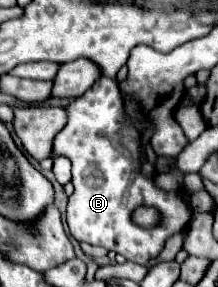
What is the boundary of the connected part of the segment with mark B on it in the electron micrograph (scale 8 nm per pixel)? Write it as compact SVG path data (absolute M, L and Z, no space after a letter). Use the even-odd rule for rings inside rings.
M79 58L67 62L59 68L55 76L53 98L77 98L67 106L69 120L67 126L55 136L53 156L67 156L73 164L73 198L67 206L67 226L77 242L87 242L93 246L103 246L123 254L129 262L149 264L161 254L163 244L169 236L183 230L191 216L189 192L183 188L161 190L153 176L141 172L145 160L141 138L131 120L125 120L125 108L117 84L101 76L101 68ZM139 206L151 206L159 212L159 224L155 228L143 228L133 222L133 212Z

